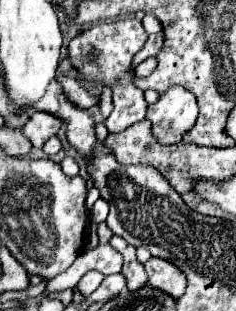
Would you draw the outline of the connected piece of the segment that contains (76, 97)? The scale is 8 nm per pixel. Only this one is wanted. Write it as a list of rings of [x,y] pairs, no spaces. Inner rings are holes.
[[[59,76],[57,78],[61,84],[63,84],[63,90],[65,94],[69,96],[69,100],[77,106],[83,106],[83,108],[91,108],[91,106],[97,106],[99,104],[99,98],[93,96],[81,80],[77,78],[69,78],[69,76]]]

